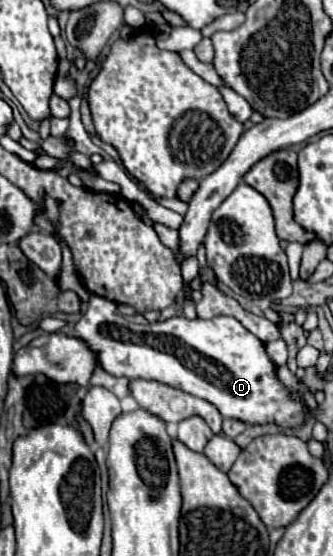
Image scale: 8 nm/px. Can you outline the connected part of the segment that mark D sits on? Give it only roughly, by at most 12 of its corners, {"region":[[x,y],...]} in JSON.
{"region":[[92,298],[102,370],[162,382],[224,418],[302,424],[236,318],[132,324]]}

